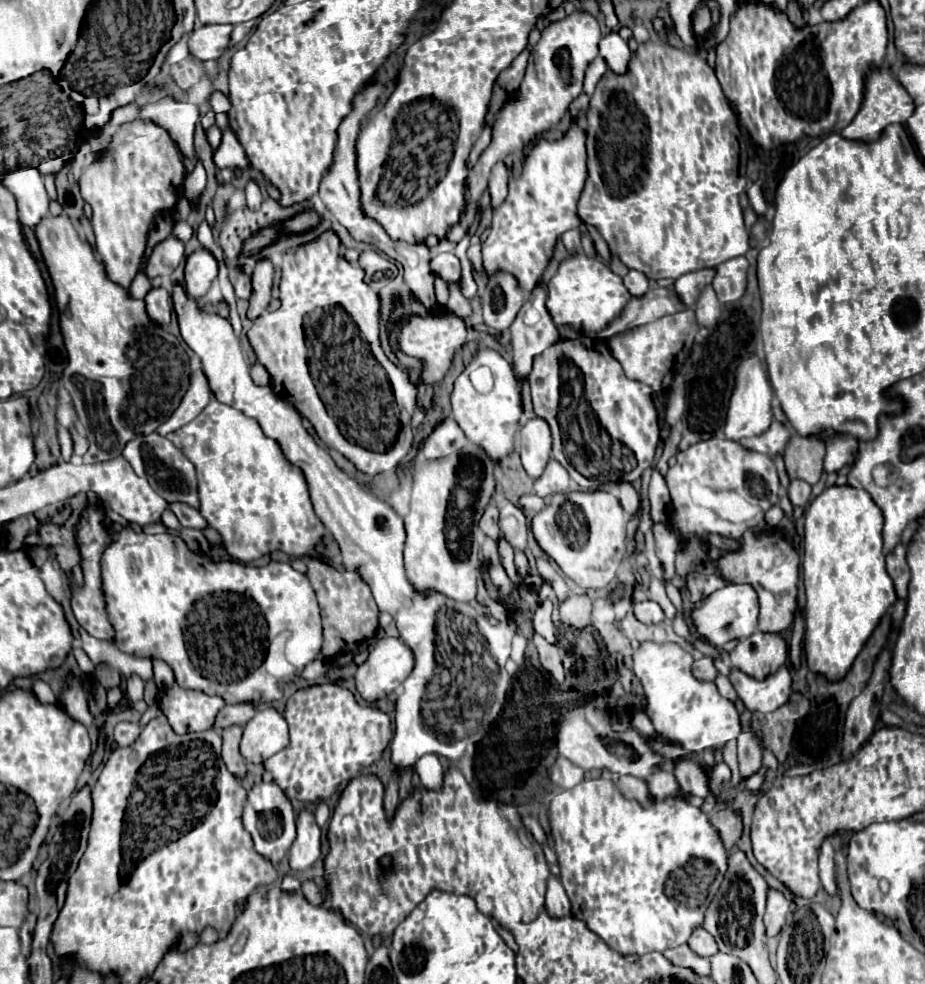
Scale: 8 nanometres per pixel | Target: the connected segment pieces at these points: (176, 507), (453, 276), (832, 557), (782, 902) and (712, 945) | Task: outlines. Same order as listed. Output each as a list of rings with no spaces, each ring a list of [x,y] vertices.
[[[176,501],[176,503],[170,503],[168,509],[178,517],[182,527],[192,527],[192,529],[204,529],[204,527],[208,527],[206,521],[200,517],[200,513],[194,507],[186,505],[186,503],[178,503]]]
[[[440,253],[430,261],[430,267],[434,271],[434,275],[438,275],[440,279],[444,279],[446,283],[460,283],[460,275],[462,275],[462,267],[460,261],[454,253]]]
[[[830,487],[816,497],[804,521],[804,585],[806,633],[804,653],[812,673],[840,681],[878,627],[882,615],[896,603],[894,583],[886,573],[882,553],[884,517],[862,489]]]
[[[770,889],[768,891],[768,907],[766,907],[766,915],[764,915],[764,925],[766,925],[768,937],[776,937],[782,931],[789,912],[790,903],[784,899],[784,895],[780,891]]]
[[[702,927],[700,929],[694,929],[692,937],[688,939],[688,947],[696,955],[700,955],[700,957],[712,957],[712,955],[718,953],[718,945],[716,945],[714,937],[706,929],[702,929]]]

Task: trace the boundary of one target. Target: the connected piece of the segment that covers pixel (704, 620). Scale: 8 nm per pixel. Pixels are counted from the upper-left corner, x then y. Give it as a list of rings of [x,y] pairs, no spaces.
[[[726,585],[718,591],[714,591],[712,595],[708,595],[700,607],[694,609],[692,613],[694,623],[698,627],[698,633],[712,645],[722,647],[724,643],[732,641],[732,639],[744,639],[750,637],[756,631],[756,623],[758,623],[758,595],[754,591],[752,585]]]

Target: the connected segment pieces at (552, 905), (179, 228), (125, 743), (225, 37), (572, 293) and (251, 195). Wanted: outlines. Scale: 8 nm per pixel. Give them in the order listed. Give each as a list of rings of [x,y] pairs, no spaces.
[[[556,875],[548,877],[548,891],[546,891],[546,911],[550,917],[564,917],[570,915],[570,901],[568,895]]]
[[[178,221],[178,223],[174,225],[174,235],[186,243],[186,241],[190,241],[190,237],[194,235],[194,229],[188,225],[188,221]]]
[[[118,723],[114,729],[114,741],[118,747],[130,747],[140,735],[140,727],[136,723]]]
[[[200,25],[188,39],[190,55],[196,61],[216,61],[228,47],[232,27],[230,25]]]
[[[572,255],[560,263],[556,275],[548,281],[546,309],[556,325],[570,325],[578,333],[590,333],[602,331],[612,319],[616,319],[630,297],[632,295],[624,287],[622,277],[612,273],[608,265],[586,255]]]
[[[248,181],[248,185],[246,185],[246,203],[248,203],[248,207],[252,211],[256,211],[260,207],[260,203],[262,203],[260,189],[258,189],[258,185],[254,181]]]

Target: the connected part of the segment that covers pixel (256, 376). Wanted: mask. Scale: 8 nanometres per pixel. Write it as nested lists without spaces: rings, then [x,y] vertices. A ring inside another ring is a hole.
[[[254,363],[254,365],[250,367],[250,375],[252,375],[252,381],[254,381],[256,385],[270,385],[270,377],[268,377],[268,373],[266,373],[266,369],[264,369],[262,365]]]

